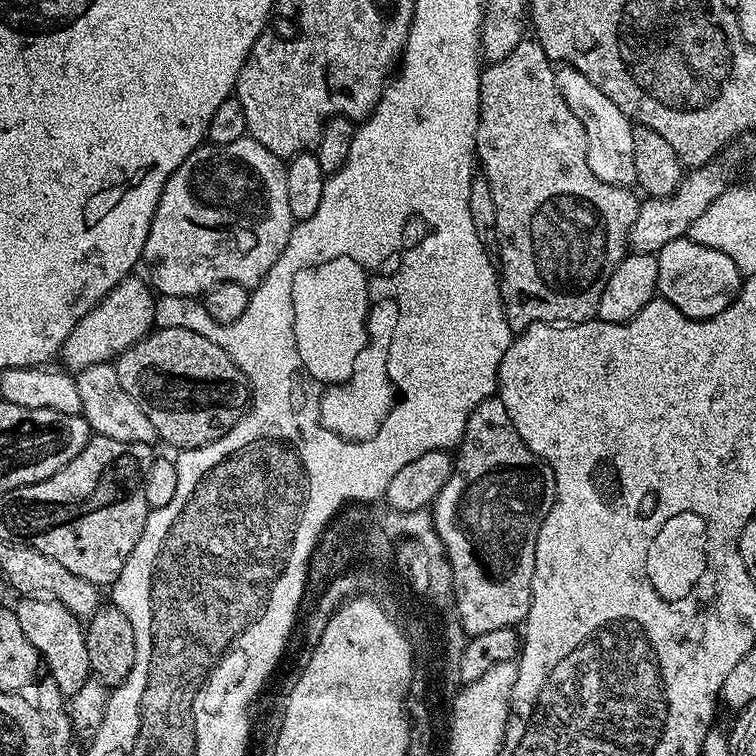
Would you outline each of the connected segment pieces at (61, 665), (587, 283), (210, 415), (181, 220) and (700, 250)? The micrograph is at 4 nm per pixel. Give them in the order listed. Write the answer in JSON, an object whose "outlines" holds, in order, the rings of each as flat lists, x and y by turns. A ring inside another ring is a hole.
{"outlines":[[[30,596,19,601,14,611,18,623,22,625,22,634,40,651,40,659,54,678,58,690,65,698,82,690,84,683,92,676,90,654,86,650,85,625,81,617,76,616,62,602,43,596]],[[524,39,518,46,514,46,514,50,510,50,510,54,506,54,506,58,491,61,481,71,480,125,476,131,476,154,479,167,484,167,482,176,489,182,494,208,497,211,497,238,500,240,498,279,509,329,523,330,532,324,581,324,584,320,593,319,598,310,598,302,602,298,602,290,606,290,606,282,610,282,610,274,614,274,618,262,623,260,629,251,630,226,634,226,634,218,638,214,641,201,636,200,637,193,631,187,619,188,610,182,604,182,594,174,594,170,590,170,586,162,586,130,582,130,582,122,578,122,570,106,566,106,566,98,562,98,558,90,553,61,549,60,535,39]],[[156,328,142,337,139,342,129,346,114,361,118,382,138,406,150,418,157,437,161,441,173,444,176,450,201,448,229,432,244,417,250,403,248,379,242,374,240,367,210,338,202,338,202,334,194,334,194,330,185,328]],[[247,134,238,142,205,142,170,174,150,222,142,260,152,271,151,287,160,296,200,298,222,282,238,282,251,290,264,281,270,266,278,262,293,227,290,198,286,198,286,164,281,157,270,154,266,146]],[[679,236,674,242,666,242,655,257,658,262,657,293,690,318,709,320,714,314,722,314,740,294,741,270,722,250,700,245,688,236]]]}

